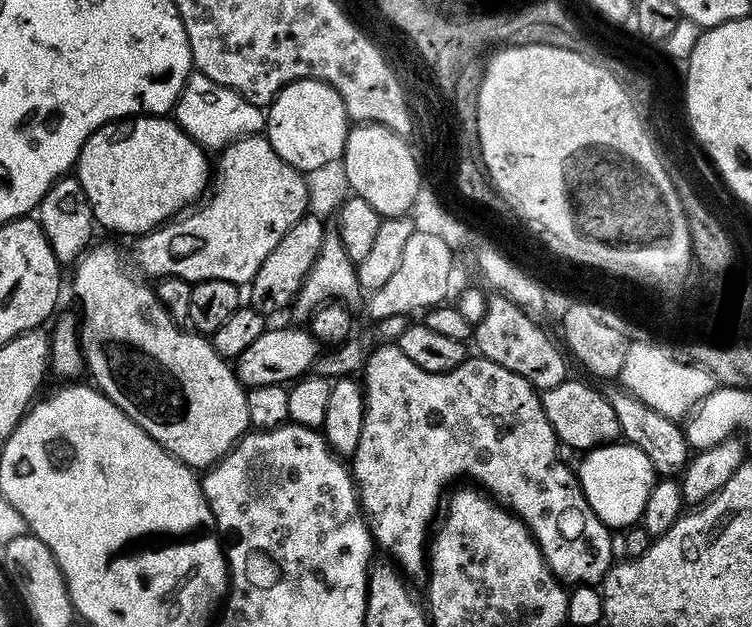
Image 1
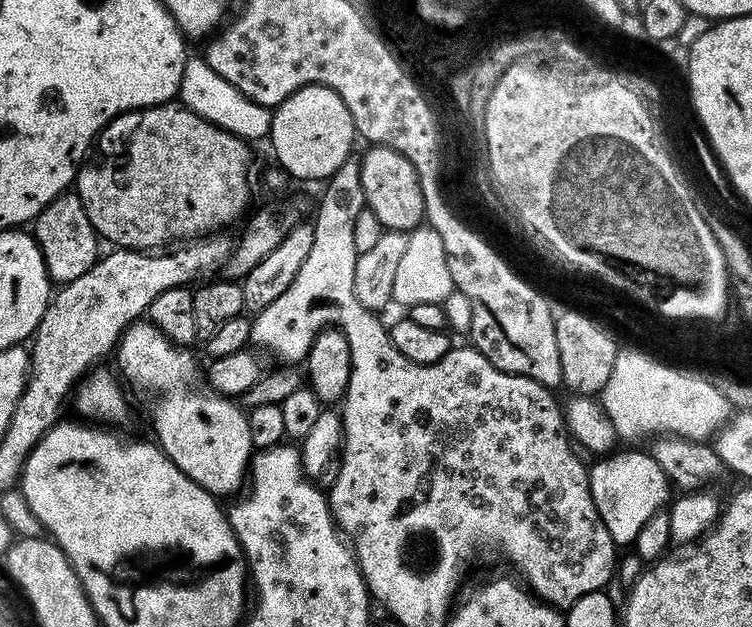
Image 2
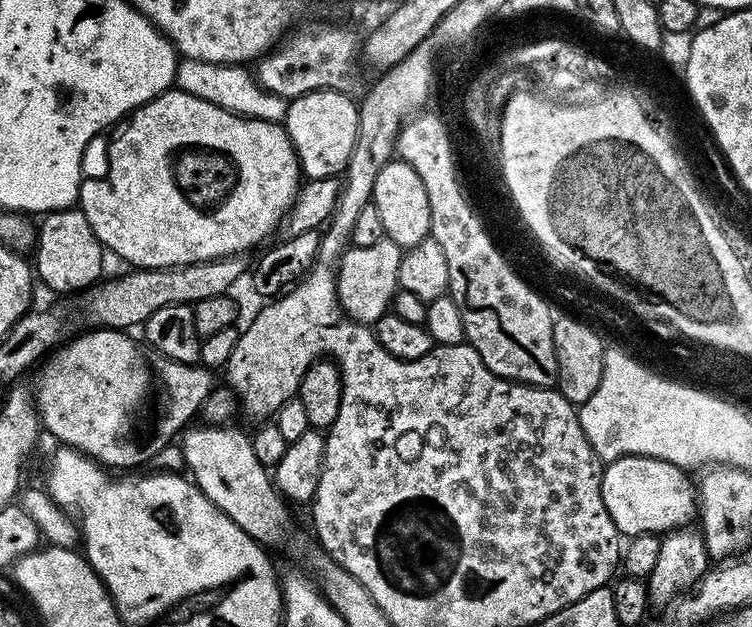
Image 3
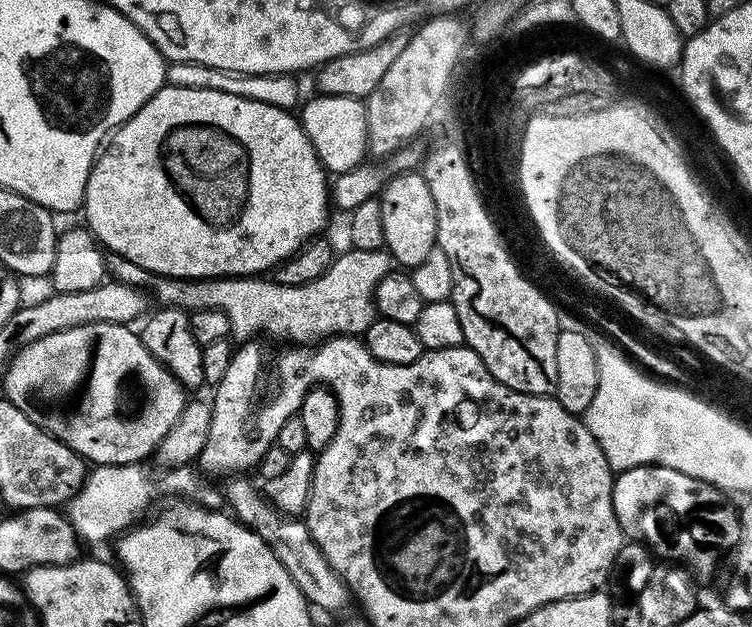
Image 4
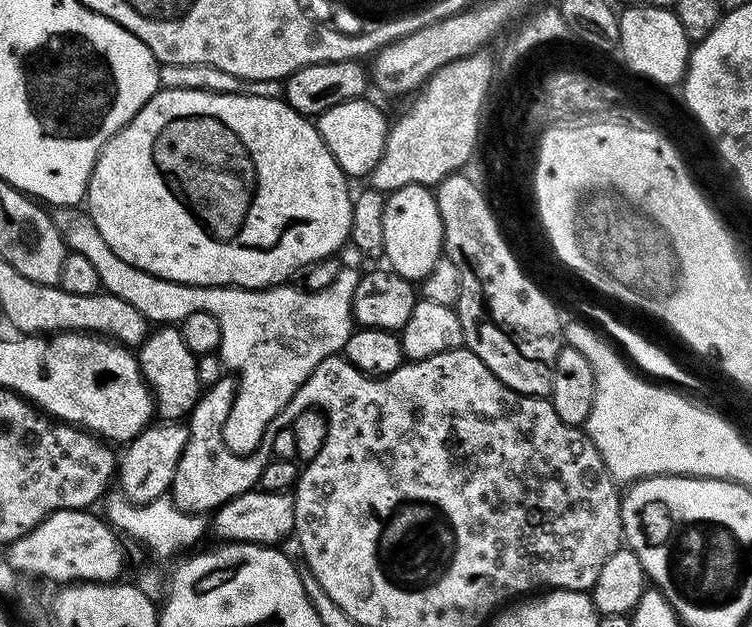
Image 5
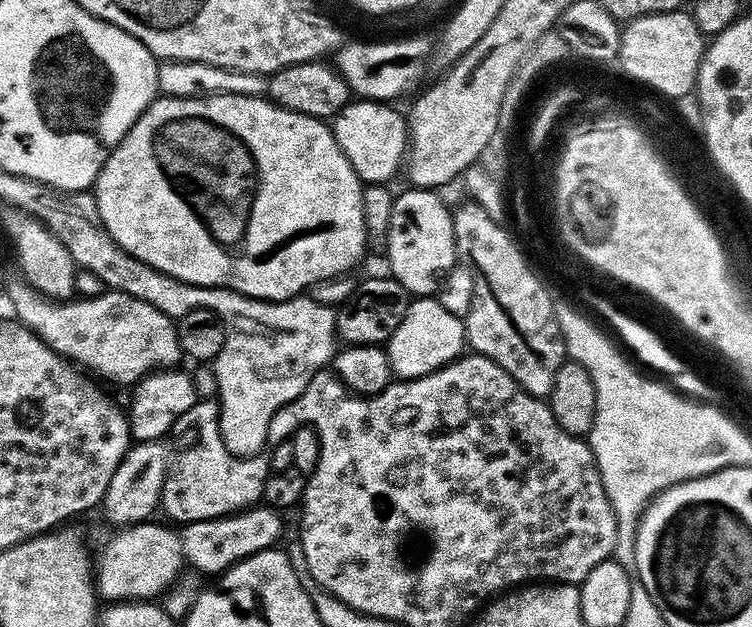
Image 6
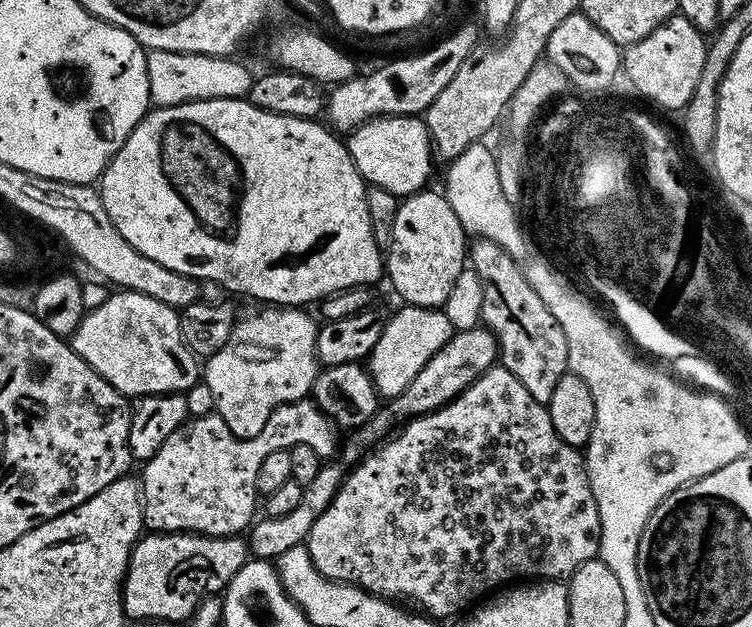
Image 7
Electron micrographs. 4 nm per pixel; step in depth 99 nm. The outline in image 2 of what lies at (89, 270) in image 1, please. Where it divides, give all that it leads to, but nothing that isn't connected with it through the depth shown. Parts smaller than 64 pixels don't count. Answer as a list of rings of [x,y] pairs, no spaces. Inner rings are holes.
[[[137,322],[124,329],[116,344],[114,368],[127,391],[137,392],[141,396],[140,404],[148,411],[152,428],[156,431],[155,443],[168,455],[170,462],[174,462],[182,474],[186,474],[213,496],[225,498],[231,492],[239,493],[245,487],[250,472],[254,449],[250,442],[248,417],[245,409],[235,399],[219,395],[208,386],[199,388],[200,380],[202,384],[202,368],[196,365],[195,358],[188,352],[191,351],[187,347],[169,342],[152,324]]]

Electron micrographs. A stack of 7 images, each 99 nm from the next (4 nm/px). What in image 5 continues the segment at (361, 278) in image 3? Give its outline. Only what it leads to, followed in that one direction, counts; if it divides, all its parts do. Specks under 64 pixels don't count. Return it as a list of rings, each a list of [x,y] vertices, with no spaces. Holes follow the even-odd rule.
[[[61,205],[51,211],[51,218],[64,245],[69,251],[85,255],[98,271],[101,287],[109,295],[119,296],[123,301],[130,302],[144,317],[155,318],[159,312],[173,312],[176,318],[190,312],[209,312],[218,318],[220,327],[220,346],[218,355],[221,364],[229,373],[234,374],[236,397],[230,406],[230,414],[224,427],[224,441],[234,454],[249,456],[267,435],[270,422],[294,398],[298,386],[310,378],[310,374],[326,358],[343,353],[346,342],[354,330],[352,303],[361,273],[348,266],[341,267],[338,278],[326,290],[305,292],[299,286],[277,286],[274,288],[203,288],[193,284],[170,282],[166,278],[158,278],[154,274],[138,270],[137,267],[125,262],[118,254],[114,254],[106,240],[102,238],[91,215],[85,209],[73,205]]]

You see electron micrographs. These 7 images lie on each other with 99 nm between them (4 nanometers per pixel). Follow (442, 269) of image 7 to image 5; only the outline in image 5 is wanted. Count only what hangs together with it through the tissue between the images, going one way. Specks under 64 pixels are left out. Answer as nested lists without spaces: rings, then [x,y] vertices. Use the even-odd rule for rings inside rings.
[[[411,184],[387,193],[382,214],[382,238],[387,267],[402,278],[423,282],[444,252],[444,227],[442,214],[438,214],[435,191],[423,184]]]

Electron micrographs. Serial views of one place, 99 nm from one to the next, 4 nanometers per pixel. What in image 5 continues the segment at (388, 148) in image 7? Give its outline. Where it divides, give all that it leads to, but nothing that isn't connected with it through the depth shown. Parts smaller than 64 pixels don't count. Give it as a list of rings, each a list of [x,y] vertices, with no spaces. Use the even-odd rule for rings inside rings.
[[[361,98],[350,102],[342,102],[342,106],[333,106],[330,110],[323,112],[318,118],[318,127],[330,154],[334,154],[334,158],[344,175],[349,178],[355,178],[355,176],[367,177],[374,170],[378,158],[382,158],[382,150],[386,146],[390,120],[389,117],[384,117],[384,112],[378,105],[371,104],[368,98]]]

